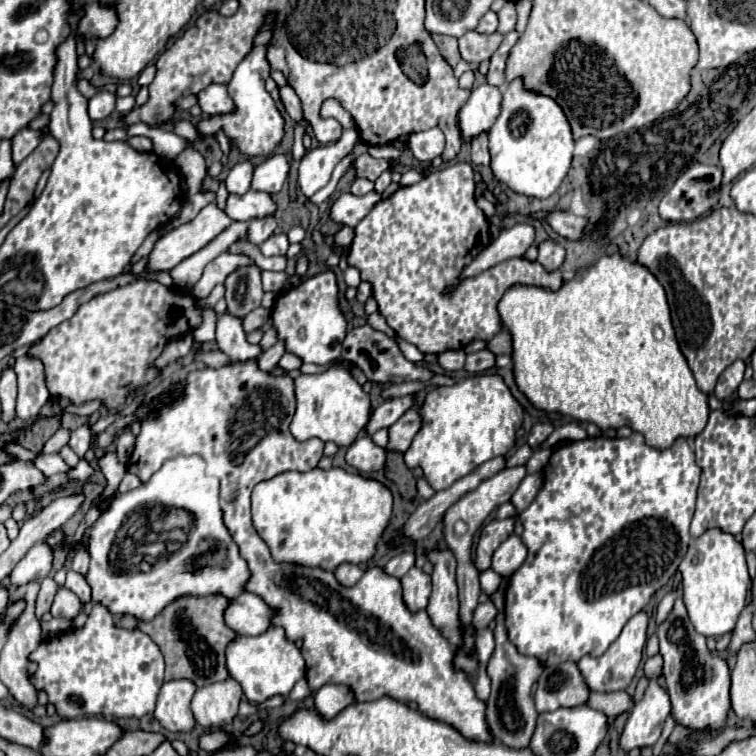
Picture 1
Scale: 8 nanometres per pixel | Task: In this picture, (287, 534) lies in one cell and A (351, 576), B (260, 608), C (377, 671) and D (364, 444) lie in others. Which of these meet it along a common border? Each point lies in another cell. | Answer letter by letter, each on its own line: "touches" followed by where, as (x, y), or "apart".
A: touches (346, 562)
B: apart
C: touches (260, 535)
D: touches (360, 473)

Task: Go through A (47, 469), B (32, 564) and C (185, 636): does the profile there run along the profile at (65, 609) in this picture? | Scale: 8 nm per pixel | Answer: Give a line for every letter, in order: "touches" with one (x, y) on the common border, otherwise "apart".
A: apart
B: apart
C: apart

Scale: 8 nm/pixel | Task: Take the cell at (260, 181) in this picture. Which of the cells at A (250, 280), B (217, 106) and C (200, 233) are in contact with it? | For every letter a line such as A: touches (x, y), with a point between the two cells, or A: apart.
A: apart
B: apart
C: apart

